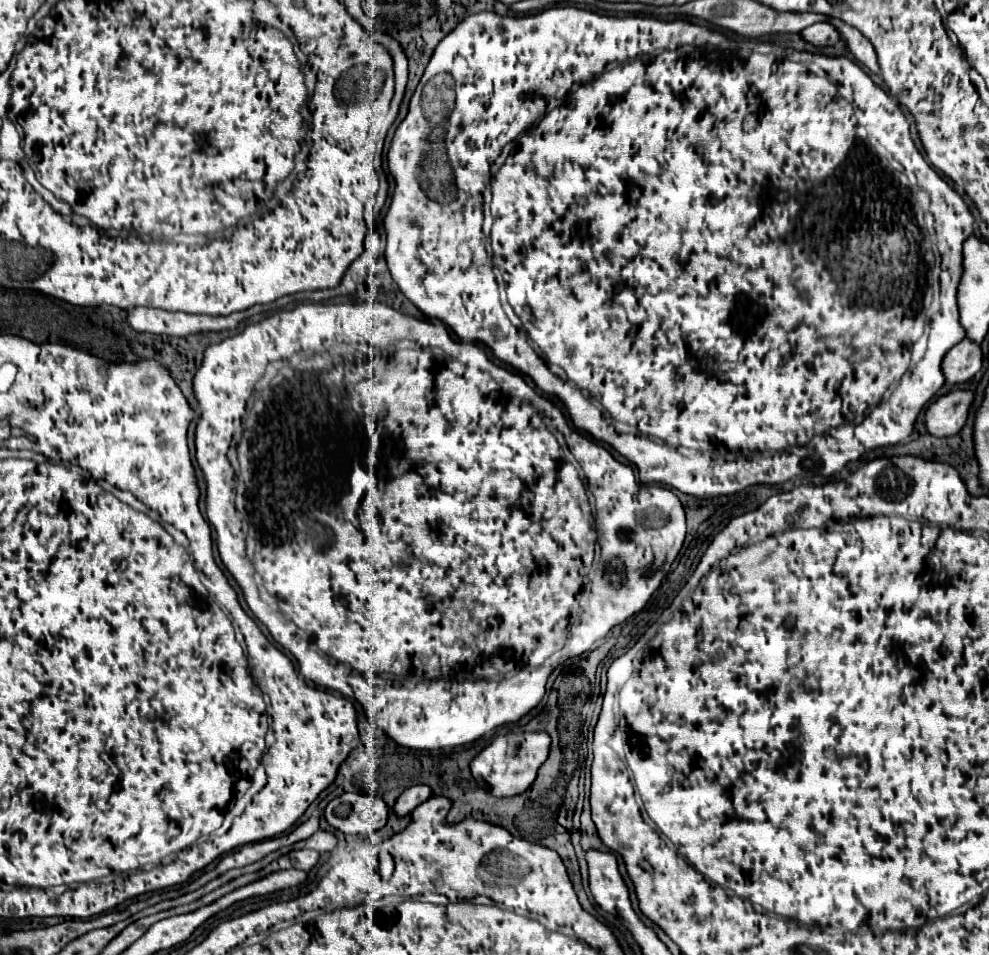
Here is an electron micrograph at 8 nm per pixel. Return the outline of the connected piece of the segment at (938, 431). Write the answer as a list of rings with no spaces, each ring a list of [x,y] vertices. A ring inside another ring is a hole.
[[[952,390],[942,394],[926,408],[926,430],[938,438],[956,436],[968,418],[970,404],[972,392],[968,390]]]

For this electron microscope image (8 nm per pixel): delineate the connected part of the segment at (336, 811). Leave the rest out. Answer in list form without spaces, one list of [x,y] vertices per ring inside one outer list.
[[[342,794],[324,808],[326,822],[344,834],[370,834],[386,824],[388,808],[384,800],[366,794]]]

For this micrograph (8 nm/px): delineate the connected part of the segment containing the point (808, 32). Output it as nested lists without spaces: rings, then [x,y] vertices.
[[[822,22],[804,28],[804,30],[800,32],[800,36],[802,36],[806,42],[814,44],[814,46],[834,46],[836,42],[840,42],[838,32],[836,32],[830,24],[822,24]]]

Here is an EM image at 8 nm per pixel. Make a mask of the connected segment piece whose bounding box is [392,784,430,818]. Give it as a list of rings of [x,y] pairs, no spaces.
[[[412,786],[412,788],[408,788],[408,790],[404,790],[400,796],[398,796],[398,800],[396,800],[396,804],[394,804],[394,814],[396,816],[408,816],[408,814],[412,814],[412,810],[414,808],[418,808],[426,798],[430,798],[430,788],[428,786]]]

